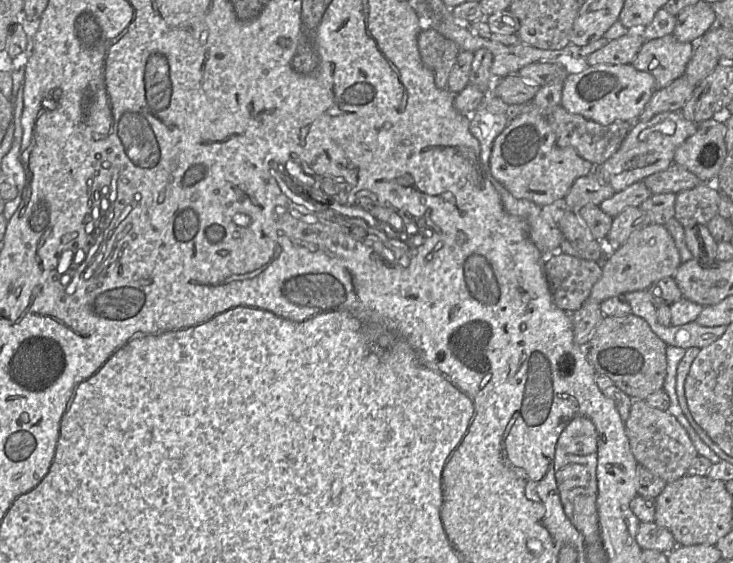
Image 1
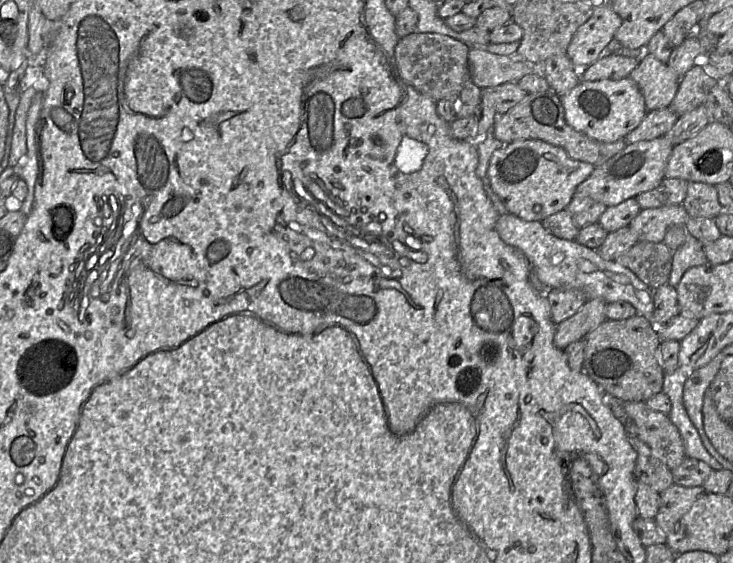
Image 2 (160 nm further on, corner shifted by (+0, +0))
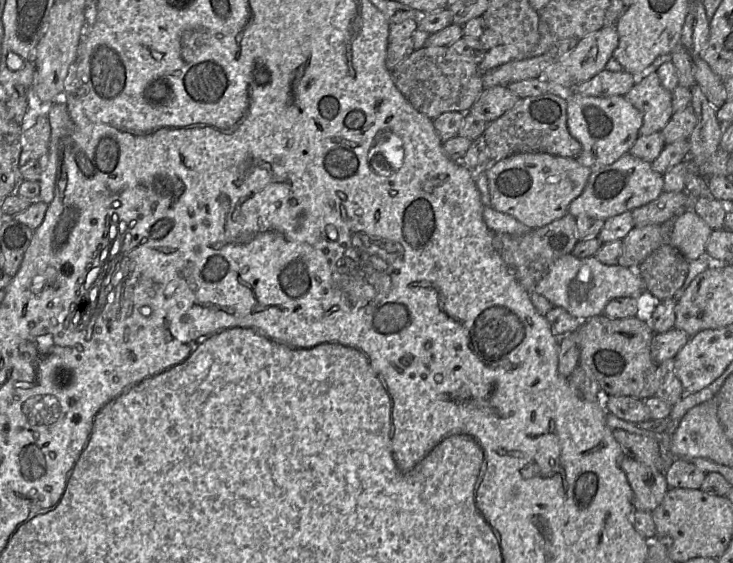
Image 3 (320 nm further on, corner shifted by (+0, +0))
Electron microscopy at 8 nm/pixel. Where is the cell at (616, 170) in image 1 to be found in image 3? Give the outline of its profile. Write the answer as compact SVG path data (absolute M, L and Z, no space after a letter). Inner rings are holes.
M626 153L614 163L591 171L583 192L569 205L568 214L606 220L657 199L663 185L663 175L654 171L651 163Z

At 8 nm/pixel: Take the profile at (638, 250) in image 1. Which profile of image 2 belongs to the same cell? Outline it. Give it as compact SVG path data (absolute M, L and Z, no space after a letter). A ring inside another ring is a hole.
M601 299L586 301L578 312L556 326L554 345L565 350L571 343L585 339L607 319L606 306L607 303Z

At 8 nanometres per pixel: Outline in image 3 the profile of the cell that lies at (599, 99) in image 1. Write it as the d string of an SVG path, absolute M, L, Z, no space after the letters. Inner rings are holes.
M573 89L566 101L568 130L582 146L576 158L580 164L591 170L598 169L614 163L629 152L639 136L643 116L624 96L583 96Z

